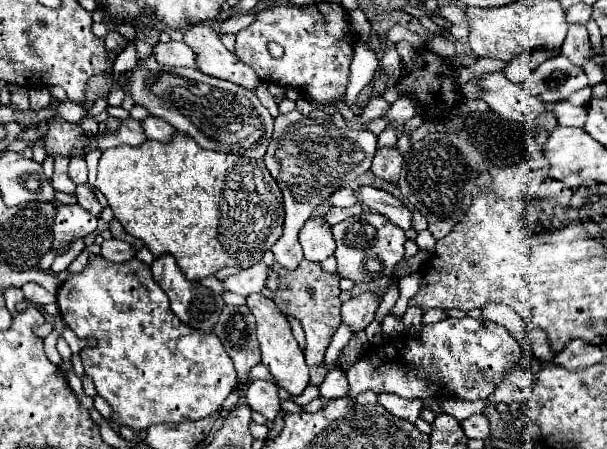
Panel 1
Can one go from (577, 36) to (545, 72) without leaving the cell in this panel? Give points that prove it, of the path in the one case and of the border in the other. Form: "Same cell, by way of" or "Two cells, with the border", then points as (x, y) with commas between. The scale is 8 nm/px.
Two cells, with the border (560, 52), (562, 55), (564, 55), (564, 57), (567, 57), (578, 68), (579, 72), (584, 72)

